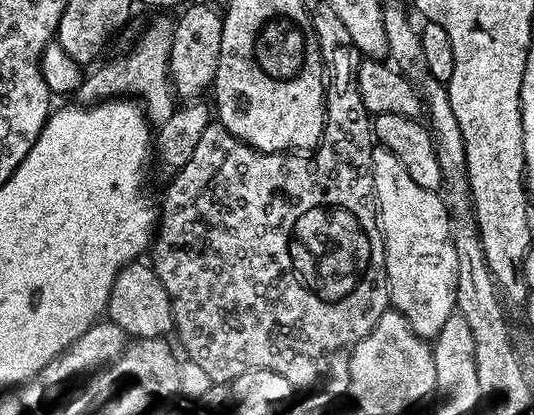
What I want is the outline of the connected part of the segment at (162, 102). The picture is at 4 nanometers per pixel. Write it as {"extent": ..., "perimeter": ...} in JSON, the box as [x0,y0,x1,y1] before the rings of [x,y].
{"extent":[80,18,179,128],"perimeter":[[[157,18],[141,34],[137,47],[126,58],[113,58],[98,74],[93,74],[81,83],[80,93],[98,94],[101,100],[113,100],[118,96],[128,96],[139,103],[150,127],[156,128],[171,120],[179,102],[175,97],[172,82],[169,81],[169,53],[173,28],[170,19]]]}

